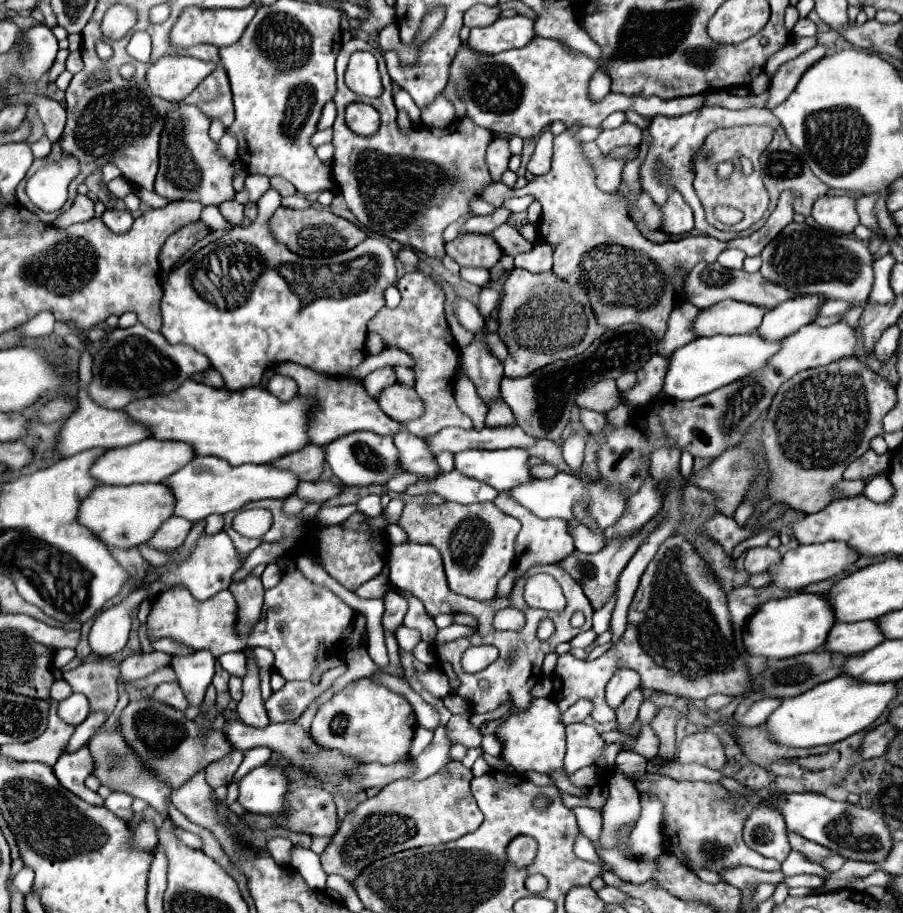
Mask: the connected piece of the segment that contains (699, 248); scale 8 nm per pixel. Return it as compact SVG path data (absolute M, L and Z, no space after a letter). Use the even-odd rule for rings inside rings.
M572 127L568 133L554 137L552 169L546 175L536 177L522 189L509 189L501 181L496 182L488 186L481 197L495 208L501 207L506 197L523 197L527 193L542 203L542 217L536 227L540 239L554 249L552 271L562 281L568 281L568 285L580 285L588 293L592 311L604 329L618 329L626 323L638 323L648 327L654 337L660 339L668 329L668 317L676 303L676 293L670 281L674 263L680 263L688 273L700 261L714 263L724 249L736 247L746 255L758 255L788 223L792 223L792 203L796 197L792 197L792 193L782 193L778 207L772 211L766 223L748 237L718 241L708 235L688 235L678 241L652 243L636 231L636 225L632 219L628 219L620 199L598 191L594 171L582 157L580 143L572 139L576 129L578 127Z

